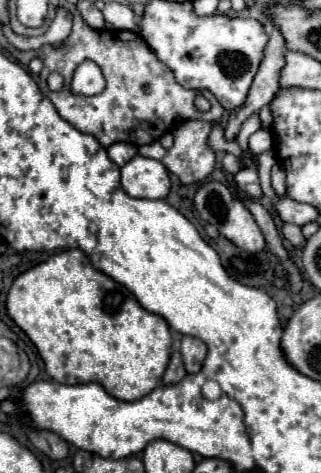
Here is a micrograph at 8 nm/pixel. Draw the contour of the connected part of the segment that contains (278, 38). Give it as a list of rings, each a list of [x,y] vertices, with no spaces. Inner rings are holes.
[[[264,23],[264,29],[268,33],[268,45],[264,49],[262,63],[252,81],[246,101],[240,107],[232,109],[230,113],[228,127],[224,131],[226,139],[234,139],[242,121],[248,119],[252,113],[258,113],[264,105],[268,105],[278,91],[278,73],[280,73],[280,65],[284,65],[286,47],[284,47],[284,39],[280,31],[272,23]]]

